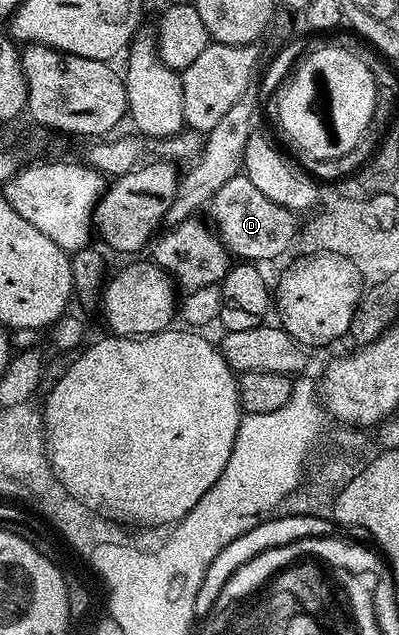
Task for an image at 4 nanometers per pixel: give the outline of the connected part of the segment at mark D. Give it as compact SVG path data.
M244 176L227 180L227 184L223 184L223 188L219 188L217 195L209 202L207 214L210 214L217 221L215 233L221 239L225 249L229 251L230 255L236 256L241 260L261 260L257 258L279 257L284 250L288 251L290 249L291 239L299 226L299 222L297 223L293 219L296 218L294 211L267 200L263 196L263 192L259 192L259 188L255 188L255 184L251 184L251 180Z

